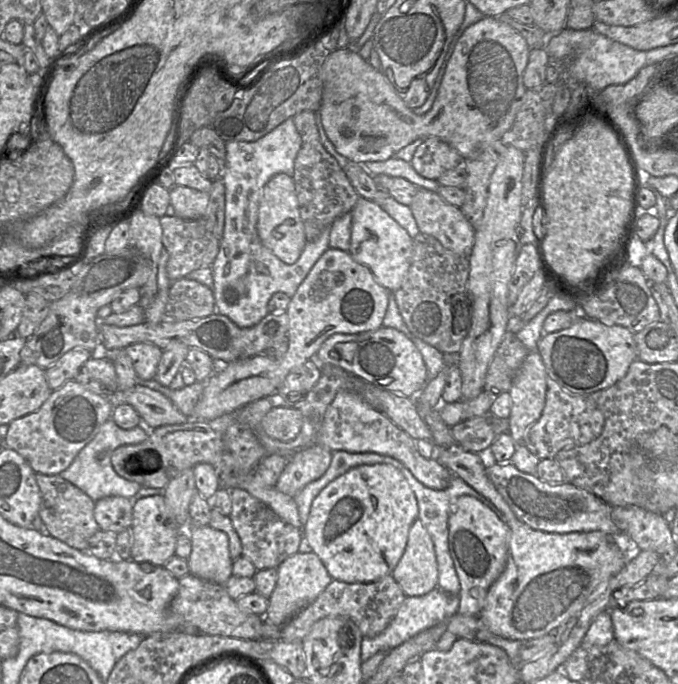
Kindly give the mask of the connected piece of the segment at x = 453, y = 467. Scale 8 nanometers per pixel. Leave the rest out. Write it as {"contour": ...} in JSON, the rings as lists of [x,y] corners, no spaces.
{"contour":[[[436,446],[435,457],[453,475],[462,478],[477,492],[488,498],[503,514],[510,531],[508,557],[504,571],[490,586],[485,604],[478,617],[493,634],[505,639],[527,641],[555,631],[564,621],[583,608],[589,597],[605,581],[616,575],[629,562],[629,555],[623,553],[611,535],[600,531],[571,532],[565,534],[547,533],[531,528],[517,518],[510,506],[497,491],[486,473],[477,453],[464,450],[461,446]]]}

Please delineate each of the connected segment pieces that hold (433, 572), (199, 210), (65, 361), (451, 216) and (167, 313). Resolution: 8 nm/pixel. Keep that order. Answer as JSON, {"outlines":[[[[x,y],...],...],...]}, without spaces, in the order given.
{"outlines":[[[[419,519],[410,528],[405,551],[392,575],[406,596],[423,596],[438,587],[434,542]]],[[[178,185],[169,191],[170,204],[176,216],[186,220],[198,220],[206,216],[210,201],[209,193]]],[[[75,348],[65,353],[50,367],[45,369],[47,382],[52,391],[59,389],[65,382],[79,374],[84,363],[93,356],[86,348]]],[[[419,187],[410,205],[421,233],[437,239],[441,245],[469,258],[475,239],[475,228],[460,208],[447,203],[438,192]]],[[[187,277],[172,281],[161,322],[200,319],[214,314],[213,290]]]]}

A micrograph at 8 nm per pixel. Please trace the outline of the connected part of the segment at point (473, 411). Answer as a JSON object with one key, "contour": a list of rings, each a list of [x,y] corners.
{"contour":[[[482,391],[471,400],[441,404],[438,412],[444,423],[451,428],[465,420],[491,413],[490,409],[496,397],[493,393]]]}

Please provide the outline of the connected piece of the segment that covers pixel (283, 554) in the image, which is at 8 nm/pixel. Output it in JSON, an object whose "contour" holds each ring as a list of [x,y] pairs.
{"contour":[[[241,488],[230,490],[232,512],[230,519],[242,544],[242,555],[258,570],[278,568],[287,558],[298,552],[304,537],[301,528],[281,519],[268,505]]]}

